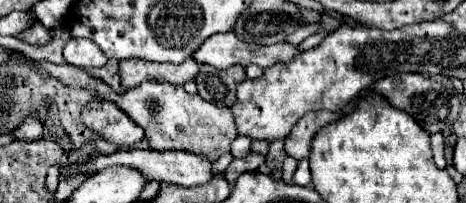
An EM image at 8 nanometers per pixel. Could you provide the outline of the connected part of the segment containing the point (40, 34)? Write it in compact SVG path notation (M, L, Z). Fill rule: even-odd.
M36 21L26 35L18 35L18 37L22 41L26 41L26 43L32 43L32 45L46 45L52 39L50 29L44 27L44 25L40 25L40 21Z

